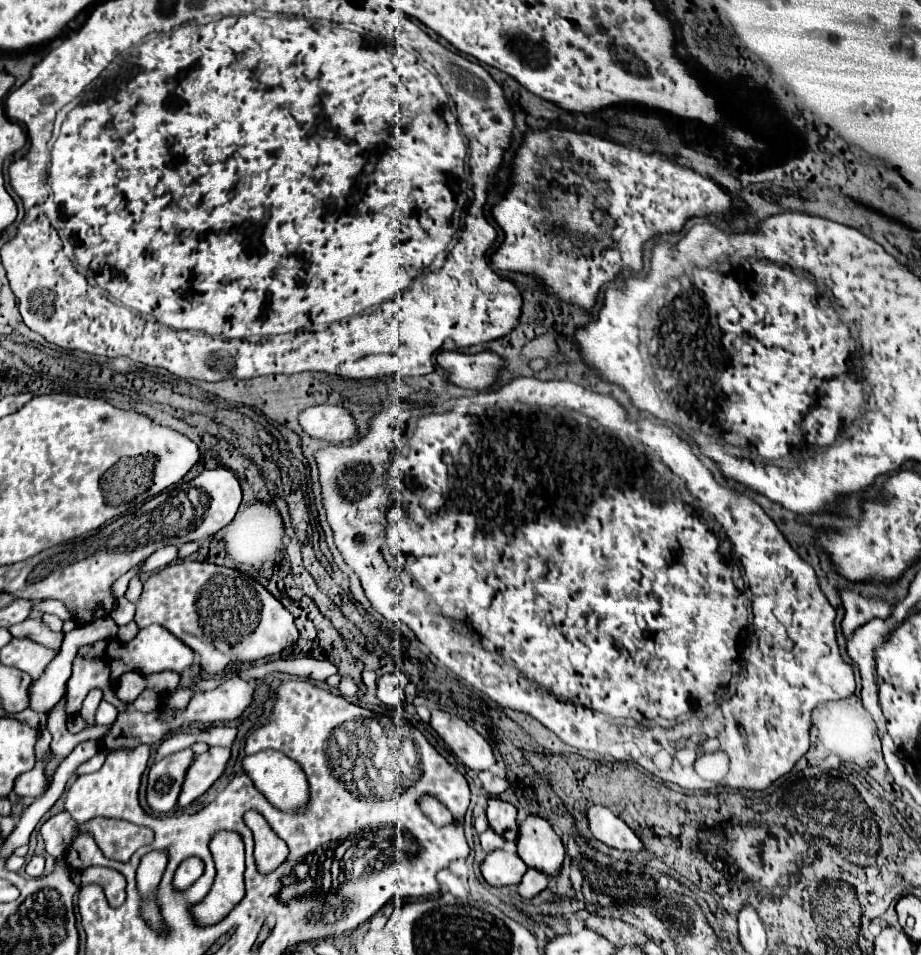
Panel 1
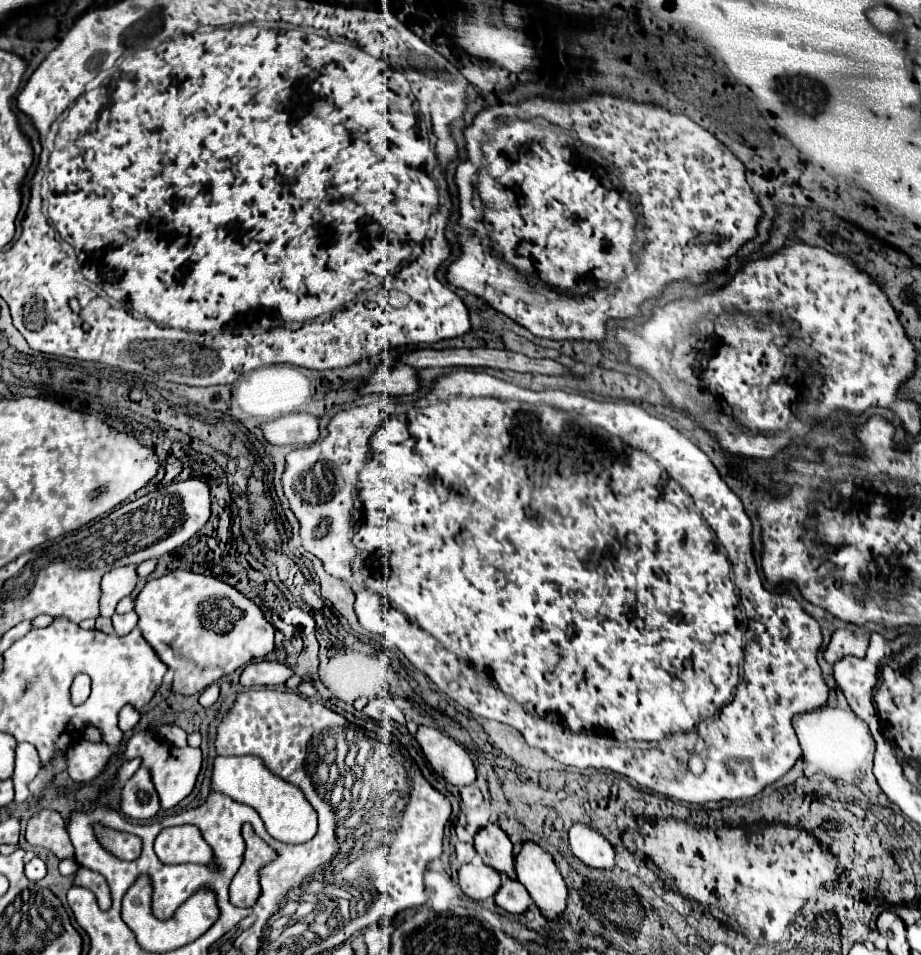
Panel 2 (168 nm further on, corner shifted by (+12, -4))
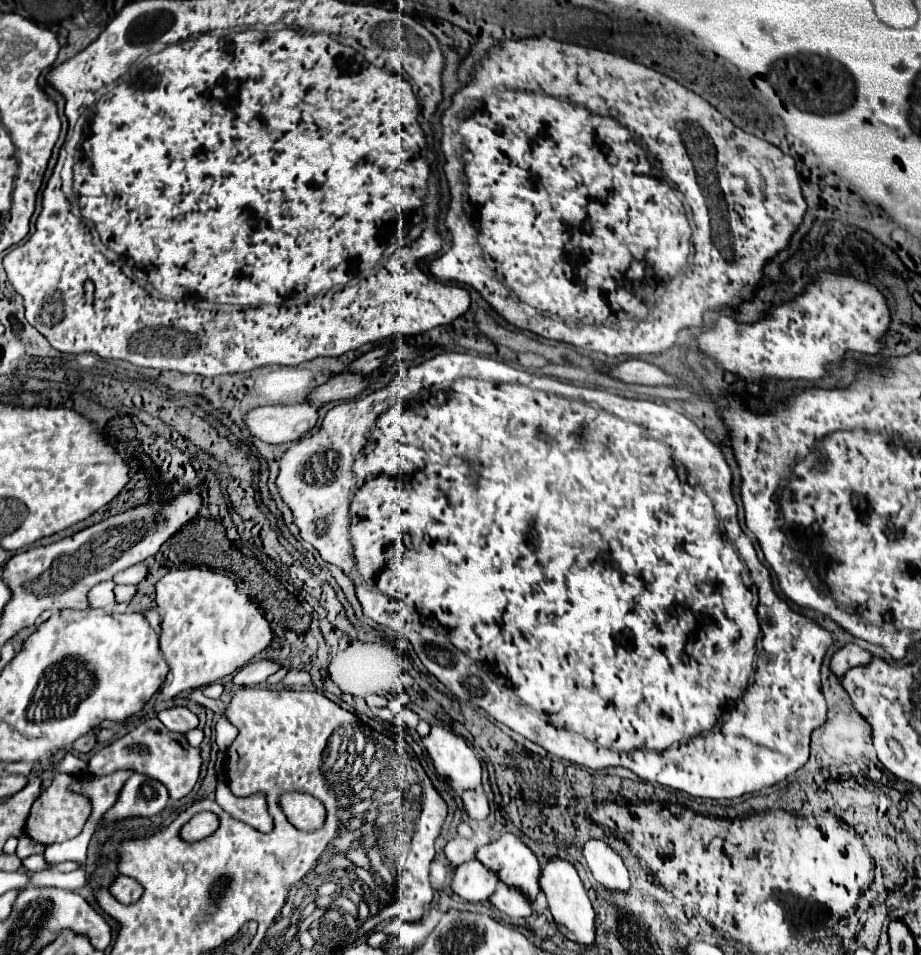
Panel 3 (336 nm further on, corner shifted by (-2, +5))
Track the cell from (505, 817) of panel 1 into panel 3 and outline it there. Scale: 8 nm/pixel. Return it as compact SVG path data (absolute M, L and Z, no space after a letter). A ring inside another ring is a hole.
M503 833L497 841L481 847L477 859L497 871L503 883L519 887L531 901L539 893L541 865L533 851L515 833Z

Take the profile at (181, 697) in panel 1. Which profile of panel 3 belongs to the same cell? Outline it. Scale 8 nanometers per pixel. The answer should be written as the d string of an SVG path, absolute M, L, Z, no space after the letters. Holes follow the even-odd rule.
M255 661L255 663L247 663L235 677L233 683L237 685L245 685L245 687L253 687L253 685L261 685L269 679L269 675L277 673L281 669L279 663L275 661Z

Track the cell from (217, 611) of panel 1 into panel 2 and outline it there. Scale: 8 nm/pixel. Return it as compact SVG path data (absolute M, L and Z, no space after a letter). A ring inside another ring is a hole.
M175 570L167 576L149 580L135 598L135 612L139 614L139 630L143 632L143 638L153 646L157 656L165 660L167 668L175 672L171 690L183 696L203 692L221 676L233 674L239 666L245 666L255 658L263 658L273 650L273 628L263 618L263 612L233 586L213 576Z

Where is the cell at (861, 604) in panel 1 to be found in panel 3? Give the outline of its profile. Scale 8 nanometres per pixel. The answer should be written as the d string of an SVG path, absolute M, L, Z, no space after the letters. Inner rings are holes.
M849 643L845 647L841 647L833 657L831 657L831 671L837 675L843 675L847 669L869 663L871 661L871 653L855 643Z

